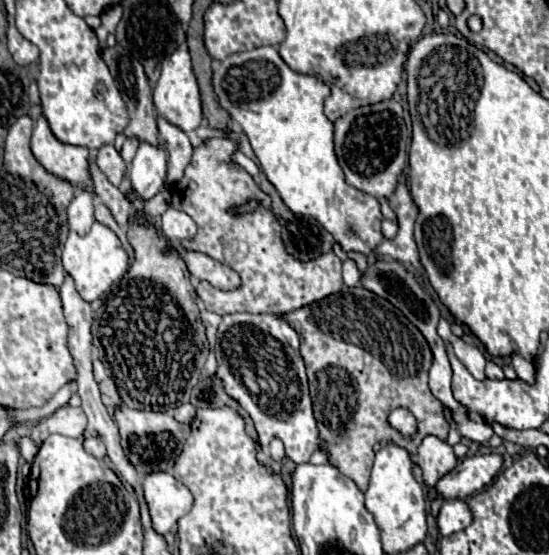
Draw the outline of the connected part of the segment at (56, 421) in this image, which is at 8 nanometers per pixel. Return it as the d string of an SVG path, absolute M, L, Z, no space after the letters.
M62 406L52 416L34 424L30 428L28 436L40 446L40 442L44 442L44 438L52 432L60 432L64 436L80 438L80 436L84 436L84 430L86 430L84 410L82 408L72 408L72 406Z

